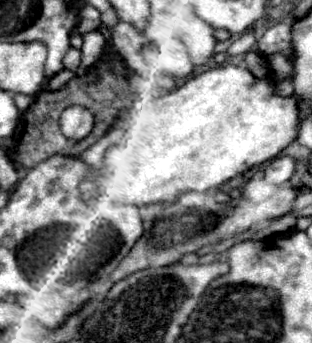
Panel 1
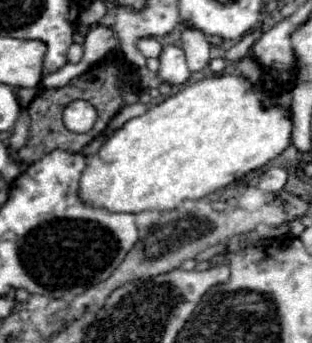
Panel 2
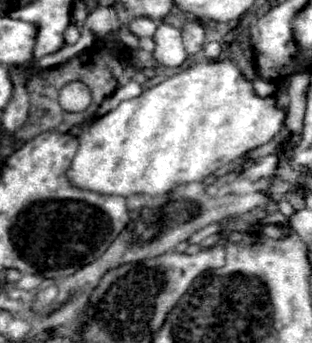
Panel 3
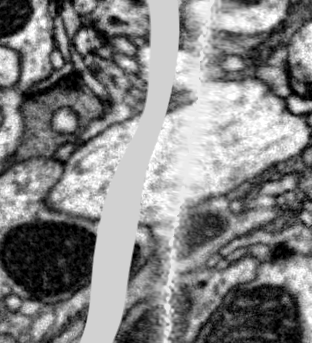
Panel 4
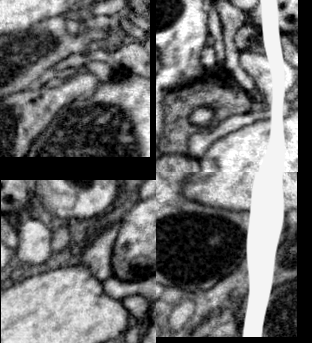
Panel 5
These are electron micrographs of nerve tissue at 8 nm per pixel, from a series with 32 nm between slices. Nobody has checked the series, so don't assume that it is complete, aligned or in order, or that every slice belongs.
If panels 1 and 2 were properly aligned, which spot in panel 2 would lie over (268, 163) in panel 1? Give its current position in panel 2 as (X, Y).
(265, 169)

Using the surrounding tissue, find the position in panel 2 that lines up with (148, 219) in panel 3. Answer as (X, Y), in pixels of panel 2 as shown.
(155, 237)

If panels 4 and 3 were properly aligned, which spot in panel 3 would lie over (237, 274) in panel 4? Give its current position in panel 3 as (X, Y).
(208, 260)

